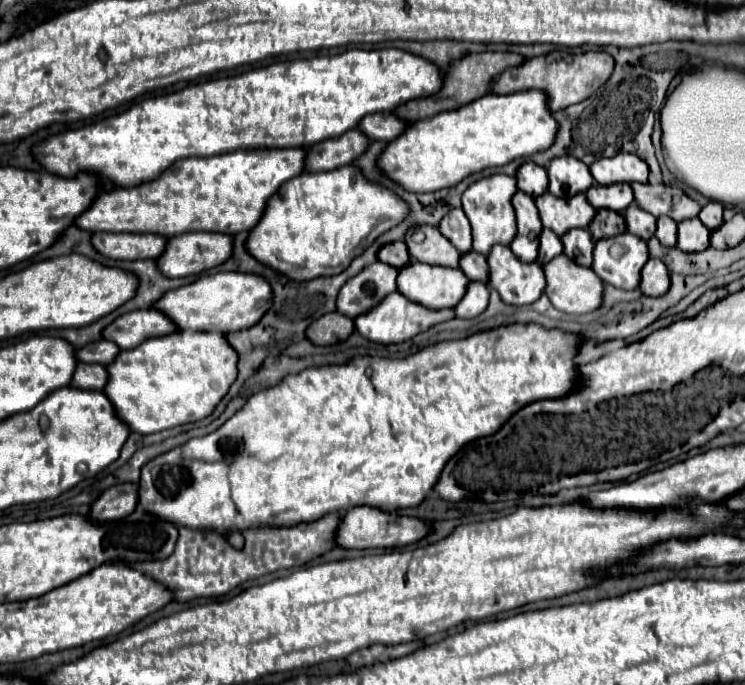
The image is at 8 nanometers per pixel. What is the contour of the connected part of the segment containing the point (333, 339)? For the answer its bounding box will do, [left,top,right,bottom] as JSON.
[307,312,355,346]

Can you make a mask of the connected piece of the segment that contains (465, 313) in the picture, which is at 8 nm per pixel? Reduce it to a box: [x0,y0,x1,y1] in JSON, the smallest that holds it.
[455,282,489,318]

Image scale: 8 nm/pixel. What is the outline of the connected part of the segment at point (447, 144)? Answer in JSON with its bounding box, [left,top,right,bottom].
[379,90,559,192]

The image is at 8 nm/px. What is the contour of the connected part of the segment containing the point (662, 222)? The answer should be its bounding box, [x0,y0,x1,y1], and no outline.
[655,216,677,246]

